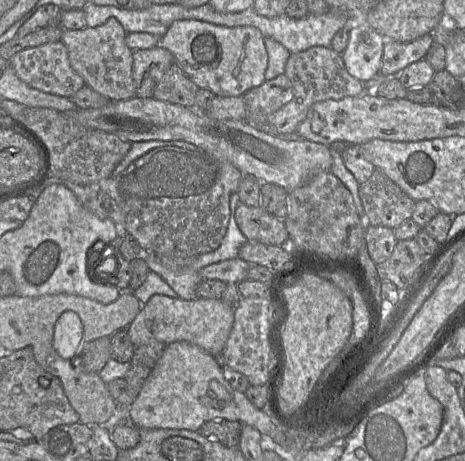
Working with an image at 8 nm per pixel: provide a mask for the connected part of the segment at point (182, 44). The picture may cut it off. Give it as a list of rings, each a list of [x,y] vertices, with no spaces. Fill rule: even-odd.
[[[186,19],[174,21],[160,38],[158,46],[168,49],[184,73],[201,89],[208,89],[216,96],[242,96],[253,87],[264,83],[268,54],[261,31],[252,26],[227,27],[213,23]]]

